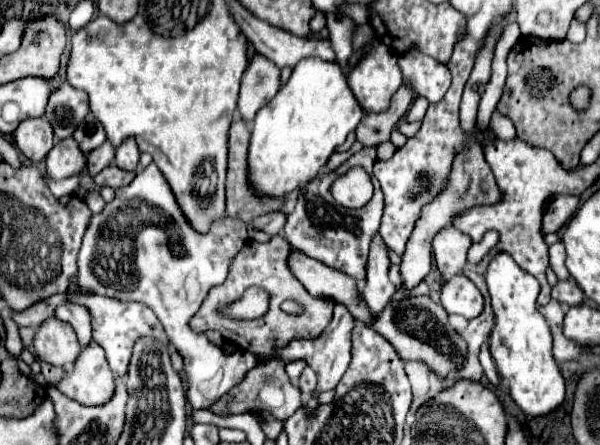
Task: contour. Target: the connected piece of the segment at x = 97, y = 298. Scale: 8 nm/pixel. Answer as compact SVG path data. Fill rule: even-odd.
M78 289L72 291L72 293L66 293L66 295L68 295L70 303L82 305L82 307L86 307L90 311L90 315L92 315L92 337L104 349L110 369L117 376L123 377L127 374L132 347L134 347L134 343L136 343L138 337L150 335L150 337L156 337L158 341L162 341L162 343L168 345L168 337L166 337L166 333L164 333L158 317L144 303L118 301L118 299L104 297L104 295L82 293Z

